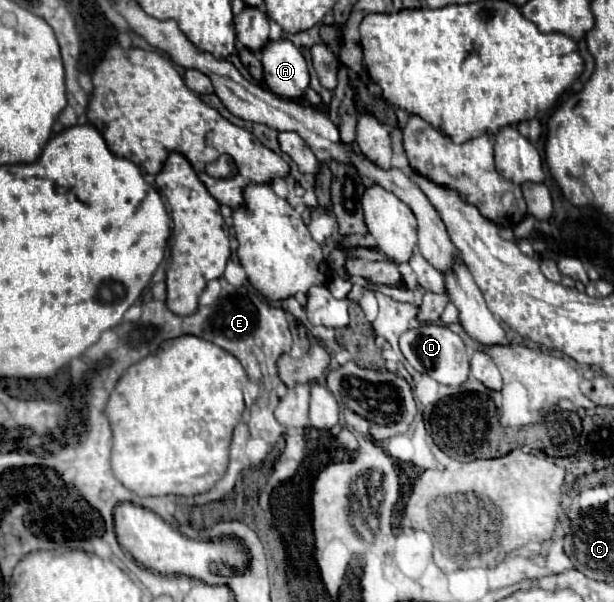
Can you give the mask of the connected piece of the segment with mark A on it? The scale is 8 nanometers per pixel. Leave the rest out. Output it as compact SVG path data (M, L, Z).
M286 39L270 41L262 49L264 83L268 89L288 101L304 99L310 87L308 65L302 53Z

